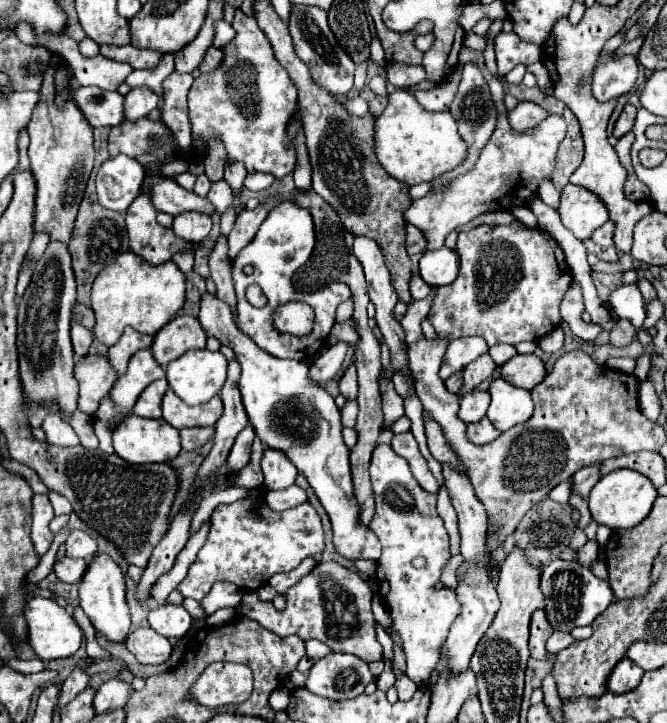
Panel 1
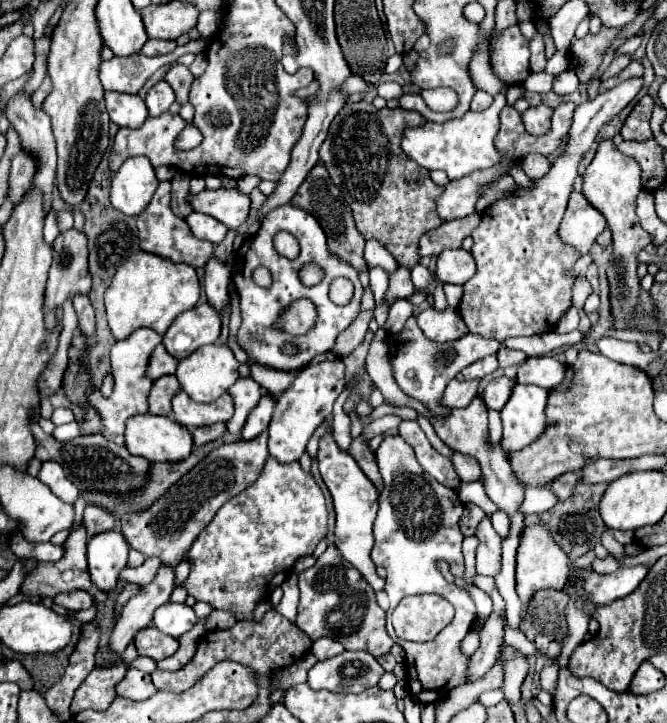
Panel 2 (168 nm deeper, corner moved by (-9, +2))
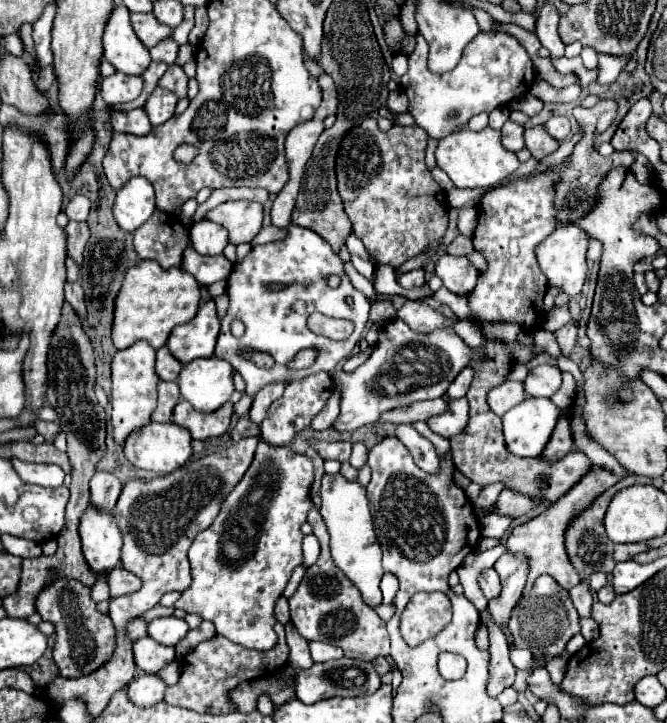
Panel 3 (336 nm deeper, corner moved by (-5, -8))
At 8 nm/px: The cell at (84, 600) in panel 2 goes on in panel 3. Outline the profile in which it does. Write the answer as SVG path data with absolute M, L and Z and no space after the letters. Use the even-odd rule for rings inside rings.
M58 578L40 594L36 602L38 614L42 620L50 620L56 626L56 644L54 644L54 662L62 678L80 678L104 664L114 650L116 630L108 614L100 614L96 604L90 598L90 588L82 586L76 580Z

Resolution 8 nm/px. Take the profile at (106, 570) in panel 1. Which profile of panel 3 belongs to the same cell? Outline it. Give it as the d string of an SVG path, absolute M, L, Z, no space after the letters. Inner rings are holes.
M88 506L80 518L82 552L96 576L108 576L120 562L122 536L112 514L102 514Z

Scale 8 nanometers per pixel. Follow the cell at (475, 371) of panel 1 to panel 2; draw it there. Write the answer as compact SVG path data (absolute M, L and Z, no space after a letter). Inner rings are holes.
M452 380L452 384L448 384L448 388L444 390L444 396L440 398L440 404L444 404L446 408L468 406L470 400L478 394L478 384L480 384L480 380L466 380L466 382Z

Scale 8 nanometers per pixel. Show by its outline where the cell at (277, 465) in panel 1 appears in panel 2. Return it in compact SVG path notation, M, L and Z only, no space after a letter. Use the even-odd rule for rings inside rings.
M324 360L318 364L310 364L298 372L294 382L286 388L286 392L276 400L276 408L268 426L268 450L280 462L300 460L310 436L318 428L322 420L332 416L332 406L338 394L344 390L344 364L342 360Z

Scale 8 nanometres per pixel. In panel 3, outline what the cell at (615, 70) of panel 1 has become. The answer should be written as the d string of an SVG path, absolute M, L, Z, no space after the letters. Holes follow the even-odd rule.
M548 170L546 174L514 180L508 186L496 188L478 202L478 226L472 240L474 250L486 258L488 268L480 272L476 288L466 296L474 322L518 324L526 332L536 330L538 324L542 326L546 318L544 294L548 280L538 266L536 246L558 226L554 206L556 182L560 182L560 174Z

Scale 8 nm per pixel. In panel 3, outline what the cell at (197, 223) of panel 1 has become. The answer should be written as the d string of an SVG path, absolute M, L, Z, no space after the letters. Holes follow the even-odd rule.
M200 220L192 224L190 240L192 240L192 248L198 254L218 256L228 244L228 232L220 224L214 224L210 220Z

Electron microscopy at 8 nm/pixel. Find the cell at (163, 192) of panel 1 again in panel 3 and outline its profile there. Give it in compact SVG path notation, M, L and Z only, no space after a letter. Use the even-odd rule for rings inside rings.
M224 202L206 214L208 220L224 226L232 244L252 242L262 228L262 204L258 202Z

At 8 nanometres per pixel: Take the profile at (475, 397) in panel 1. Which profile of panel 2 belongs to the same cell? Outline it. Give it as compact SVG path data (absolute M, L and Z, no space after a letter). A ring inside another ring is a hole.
M500 376L492 382L488 382L488 386L484 388L484 394L482 394L484 404L492 410L502 410L504 404L508 402L508 398L510 398L514 386L516 386L516 380L506 378L506 376Z

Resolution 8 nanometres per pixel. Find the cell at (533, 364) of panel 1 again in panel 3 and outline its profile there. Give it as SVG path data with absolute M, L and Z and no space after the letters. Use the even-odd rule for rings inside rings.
M542 364L530 370L530 374L524 380L524 390L530 396L550 398L554 392L558 392L560 384L562 384L562 372L552 364Z

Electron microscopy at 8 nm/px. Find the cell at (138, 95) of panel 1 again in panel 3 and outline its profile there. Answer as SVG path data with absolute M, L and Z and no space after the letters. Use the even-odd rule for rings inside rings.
M158 86L150 94L150 98L146 100L146 104L144 104L144 110L148 112L148 118L150 118L152 126L160 126L162 122L170 120L174 116L176 102L178 102L178 98L172 92L168 92L168 90L164 90L164 88Z

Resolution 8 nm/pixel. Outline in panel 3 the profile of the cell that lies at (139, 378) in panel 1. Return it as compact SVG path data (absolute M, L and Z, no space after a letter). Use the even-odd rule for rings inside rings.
M162 346L156 352L156 374L160 380L164 382L174 382L182 370L182 362L178 362L176 358L172 358L172 354L168 352L166 346Z

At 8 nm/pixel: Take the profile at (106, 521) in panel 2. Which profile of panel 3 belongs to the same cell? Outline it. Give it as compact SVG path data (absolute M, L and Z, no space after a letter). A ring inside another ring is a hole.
M96 472L90 480L90 492L92 492L92 506L96 510L104 510L104 512L112 512L114 510L114 504L120 496L120 482L118 478L114 478L112 474L108 472Z

